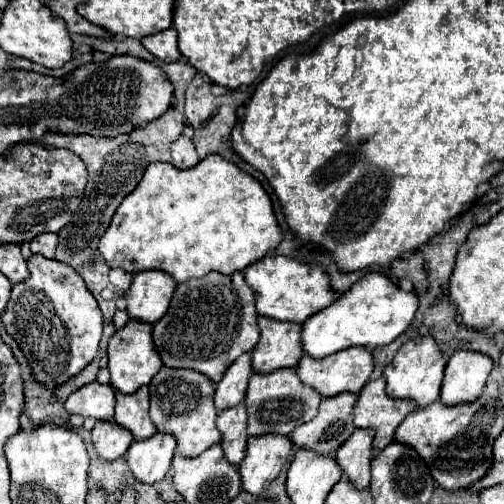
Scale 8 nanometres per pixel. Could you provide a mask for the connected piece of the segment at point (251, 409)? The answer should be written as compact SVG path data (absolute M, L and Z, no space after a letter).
M280 369L276 373L254 373L244 401L248 407L248 435L290 435L298 425L308 423L318 415L322 395L316 389L304 385L294 369Z

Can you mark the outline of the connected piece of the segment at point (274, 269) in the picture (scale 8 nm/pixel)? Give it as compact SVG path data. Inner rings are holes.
M266 255L260 263L252 263L252 267L248 267L244 277L254 289L258 315L266 315L278 321L304 323L308 317L332 305L336 299L336 293L330 287L330 277L320 263L298 261L284 255Z

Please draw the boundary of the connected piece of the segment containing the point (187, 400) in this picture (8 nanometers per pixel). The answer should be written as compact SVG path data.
M162 367L150 381L150 419L158 431L172 433L178 441L176 453L184 457L196 457L220 443L220 431L216 429L216 407L214 407L216 383L202 373L192 369L170 369Z

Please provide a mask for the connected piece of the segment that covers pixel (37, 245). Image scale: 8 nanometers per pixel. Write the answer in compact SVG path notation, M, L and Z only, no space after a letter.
M42 233L40 237L34 237L30 241L30 251L52 259L54 257L54 249L56 249L56 241L58 241L58 237L54 233Z

